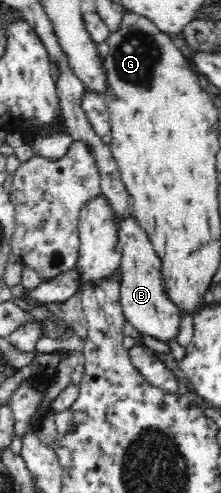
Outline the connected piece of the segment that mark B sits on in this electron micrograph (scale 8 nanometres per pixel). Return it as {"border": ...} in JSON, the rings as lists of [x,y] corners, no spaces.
{"border":[[[117,217],[119,225],[120,249],[122,260],[121,271],[121,306],[123,314],[139,332],[150,336],[158,342],[177,340],[181,328],[181,307],[169,297],[169,287],[165,285],[163,276],[163,262],[157,255],[152,241],[146,231],[143,231],[134,217]]]}

